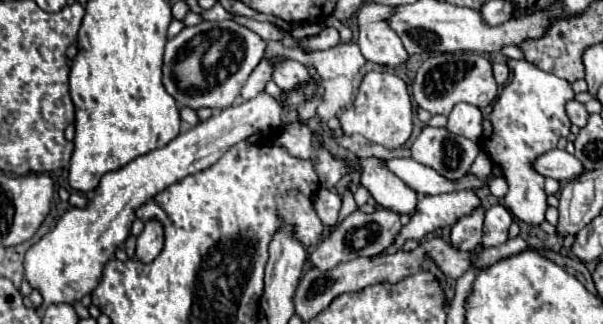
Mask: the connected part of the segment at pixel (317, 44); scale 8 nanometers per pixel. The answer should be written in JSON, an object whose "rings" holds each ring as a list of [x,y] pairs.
{"rings":[[[327,28],[315,38],[307,38],[307,46],[311,50],[325,50],[325,48],[337,46],[339,42],[341,42],[341,38],[339,38],[339,30],[337,28]]]}

